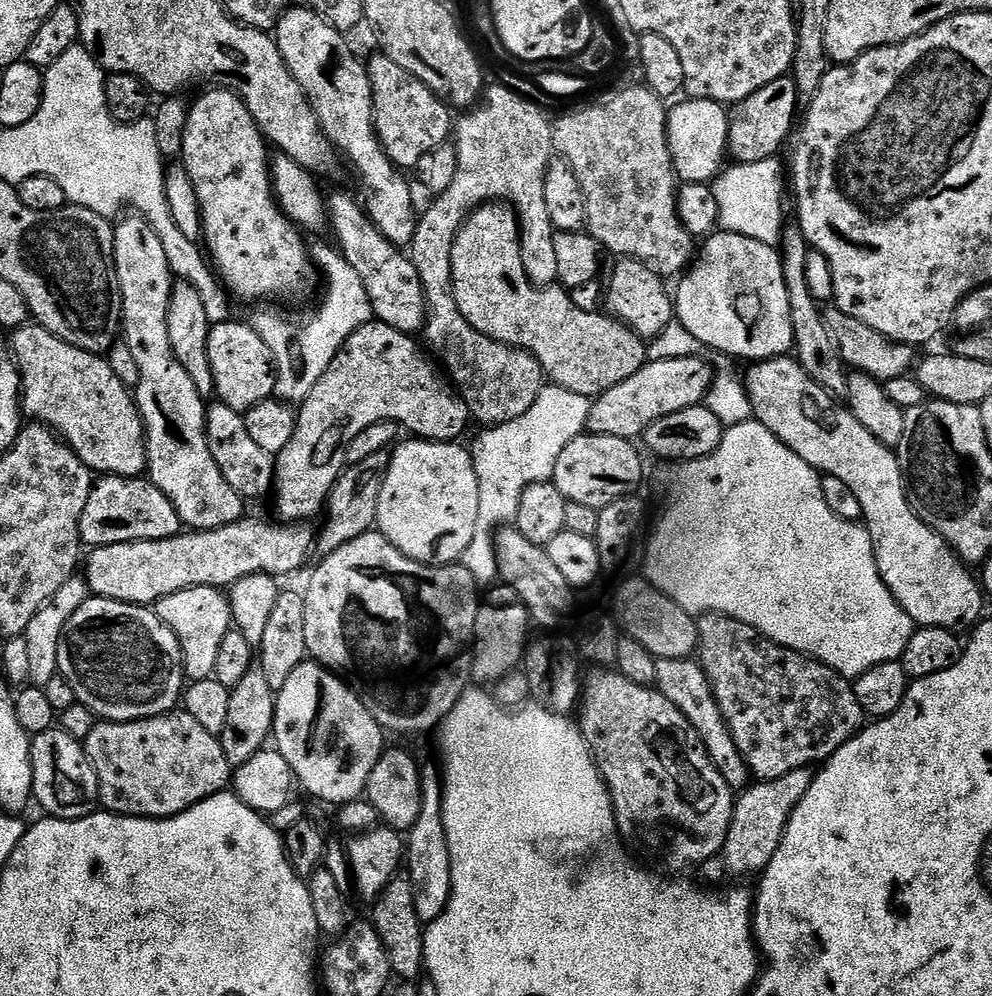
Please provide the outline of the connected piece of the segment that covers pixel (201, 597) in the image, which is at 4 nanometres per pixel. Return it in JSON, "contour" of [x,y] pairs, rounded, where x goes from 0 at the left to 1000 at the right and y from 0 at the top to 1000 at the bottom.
{"contour":[[[189,590],[158,602],[155,613],[179,641],[185,658],[186,680],[191,684],[211,682],[224,641],[228,641],[231,631],[235,630],[229,597],[220,590]]]}

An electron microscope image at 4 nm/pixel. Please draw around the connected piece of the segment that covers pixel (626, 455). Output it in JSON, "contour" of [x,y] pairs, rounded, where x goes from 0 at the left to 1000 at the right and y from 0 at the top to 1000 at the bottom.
{"contour":[[[585,437],[564,457],[555,485],[573,504],[587,504],[587,508],[602,512],[615,508],[615,504],[638,497],[649,482],[649,462],[641,448],[636,442],[618,438]]]}

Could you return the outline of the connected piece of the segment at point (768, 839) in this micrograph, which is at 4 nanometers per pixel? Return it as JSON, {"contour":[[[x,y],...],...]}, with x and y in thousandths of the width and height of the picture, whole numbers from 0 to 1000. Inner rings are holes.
{"contour":[[[814,771],[796,773],[788,781],[768,783],[749,792],[741,800],[734,844],[730,847],[728,861],[719,861],[709,868],[714,884],[730,884],[733,880],[758,880],[769,877],[780,861],[790,840],[792,829],[813,793],[817,793],[820,776]],[[762,876],[762,877],[761,877]]]}

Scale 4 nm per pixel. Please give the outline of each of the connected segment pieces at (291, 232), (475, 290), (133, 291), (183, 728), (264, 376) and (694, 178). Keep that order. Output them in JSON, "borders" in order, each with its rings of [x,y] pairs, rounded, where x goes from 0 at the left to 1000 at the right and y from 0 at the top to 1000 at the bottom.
{"borders":[[[[218,86],[215,89],[215,92],[200,97],[198,104],[196,100],[190,109],[183,154],[183,164],[192,175],[202,204],[206,224],[205,244],[208,246],[209,256],[225,288],[237,300],[239,297],[242,301],[286,303],[282,301],[298,301],[301,297],[310,297],[318,289],[320,292],[321,270],[315,260],[311,246],[306,246],[307,238],[303,230],[283,213],[278,204],[274,182],[271,180],[271,146],[241,96],[229,88]]],[[[493,203],[475,210],[471,221],[465,225],[456,244],[456,298],[470,323],[490,339],[498,339],[516,349],[526,349],[534,354],[557,387],[600,400],[619,392],[623,384],[639,380],[653,361],[650,342],[639,335],[616,315],[592,313],[576,301],[574,294],[565,287],[541,289],[528,273],[524,254],[524,222],[517,210],[508,203]]],[[[140,215],[126,216],[121,223],[122,225],[118,224],[115,229],[115,259],[121,284],[123,339],[135,355],[135,363],[139,363],[139,384],[135,397],[137,409],[141,411],[141,419],[145,422],[145,439],[149,449],[148,477],[153,486],[159,488],[159,492],[163,492],[167,500],[171,500],[186,531],[207,534],[232,528],[247,517],[248,504],[236,493],[232,484],[224,480],[224,472],[220,472],[220,464],[216,464],[216,456],[212,456],[212,448],[208,444],[207,399],[203,398],[200,388],[196,388],[192,376],[183,371],[183,363],[179,363],[175,347],[171,347],[169,312],[175,278],[171,263],[167,259],[167,251],[163,247],[163,239],[159,239],[151,223],[147,223]]],[[[174,713],[146,723],[132,723],[131,725],[98,725],[95,733],[91,733],[89,740],[83,744],[87,757],[99,777],[99,789],[101,790],[101,807],[110,815],[116,815],[118,819],[141,819],[145,823],[167,823],[171,819],[178,819],[188,813],[195,811],[197,807],[202,807],[208,801],[218,799],[221,795],[227,794],[231,790],[232,784],[236,779],[235,768],[228,765],[228,757],[222,748],[222,741],[212,737],[212,733],[206,732],[205,729],[197,722],[192,721],[192,717],[184,713]]],[[[227,323],[215,325],[210,330],[210,358],[212,371],[216,376],[216,398],[221,405],[232,408],[232,412],[243,416],[251,414],[260,404],[275,401],[278,393],[278,366],[274,363],[274,353],[264,343],[264,339],[254,329],[253,324],[234,325]]],[[[686,99],[672,109],[673,146],[682,178],[691,185],[713,185],[721,182],[731,168],[734,152],[735,109],[719,100]]]]}

